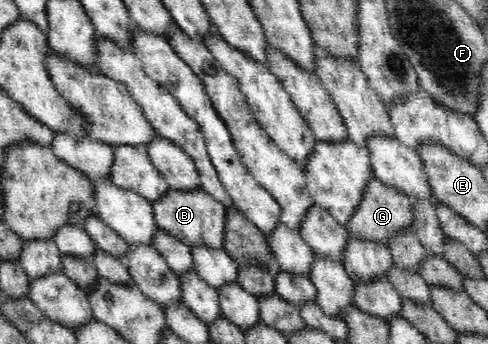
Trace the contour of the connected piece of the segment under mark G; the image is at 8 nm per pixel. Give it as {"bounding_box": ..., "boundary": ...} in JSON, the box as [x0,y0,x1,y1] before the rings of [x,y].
{"bounding_box":[345,176,415,243],"boundary":[[[374,176],[362,195],[361,205],[354,210],[345,228],[351,237],[385,243],[397,237],[398,233],[413,233],[415,223],[413,206],[413,200],[393,187],[386,186]]]}

